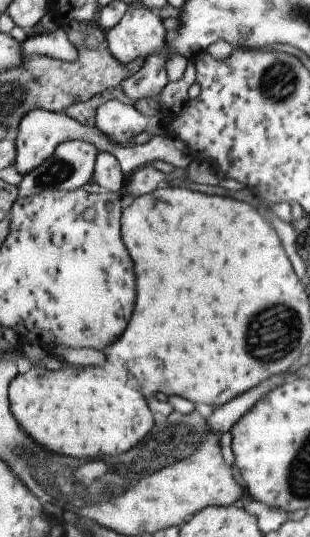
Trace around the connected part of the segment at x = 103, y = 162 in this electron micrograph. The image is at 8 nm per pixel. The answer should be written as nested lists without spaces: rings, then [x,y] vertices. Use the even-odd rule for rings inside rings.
[[[100,151],[97,157],[93,181],[102,190],[123,194],[126,186],[126,175],[121,161],[113,153]]]

